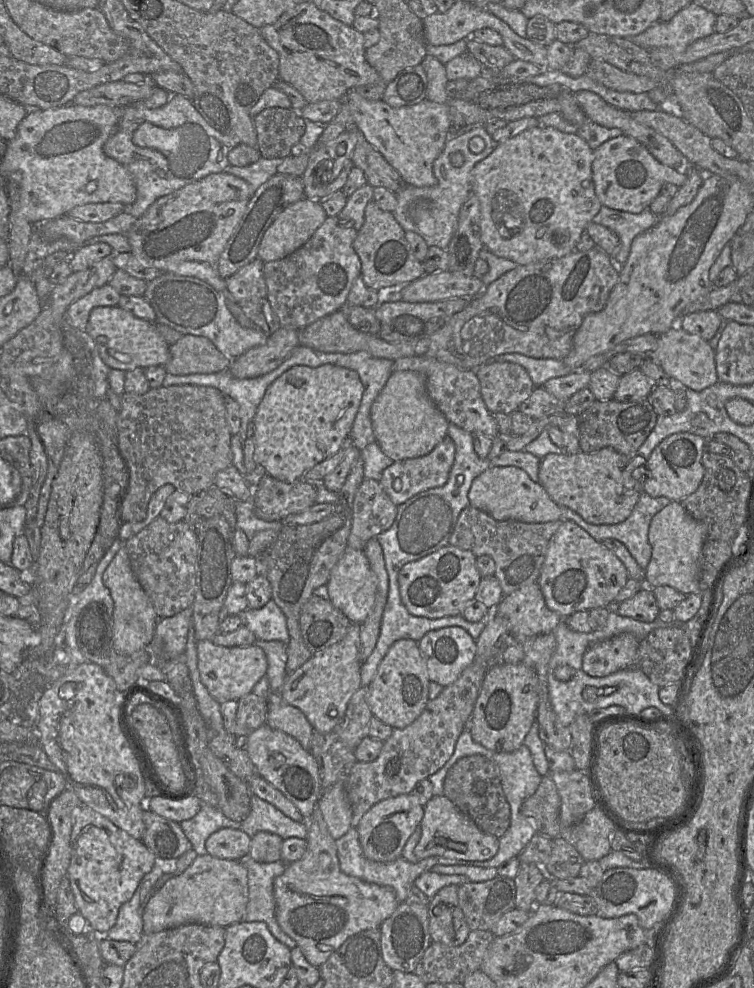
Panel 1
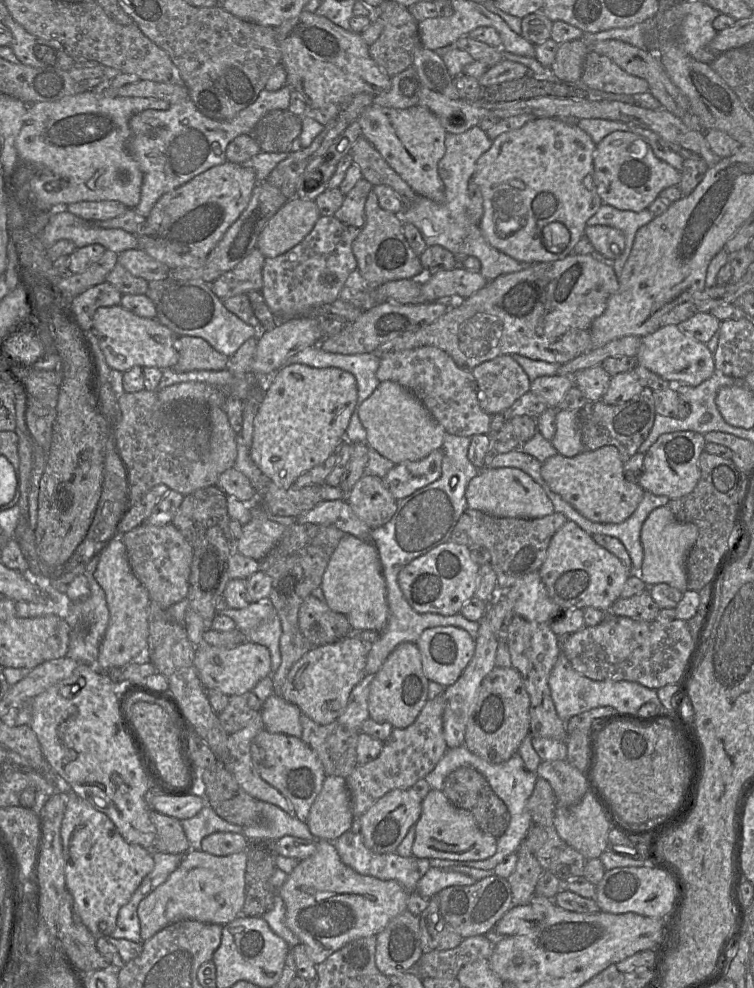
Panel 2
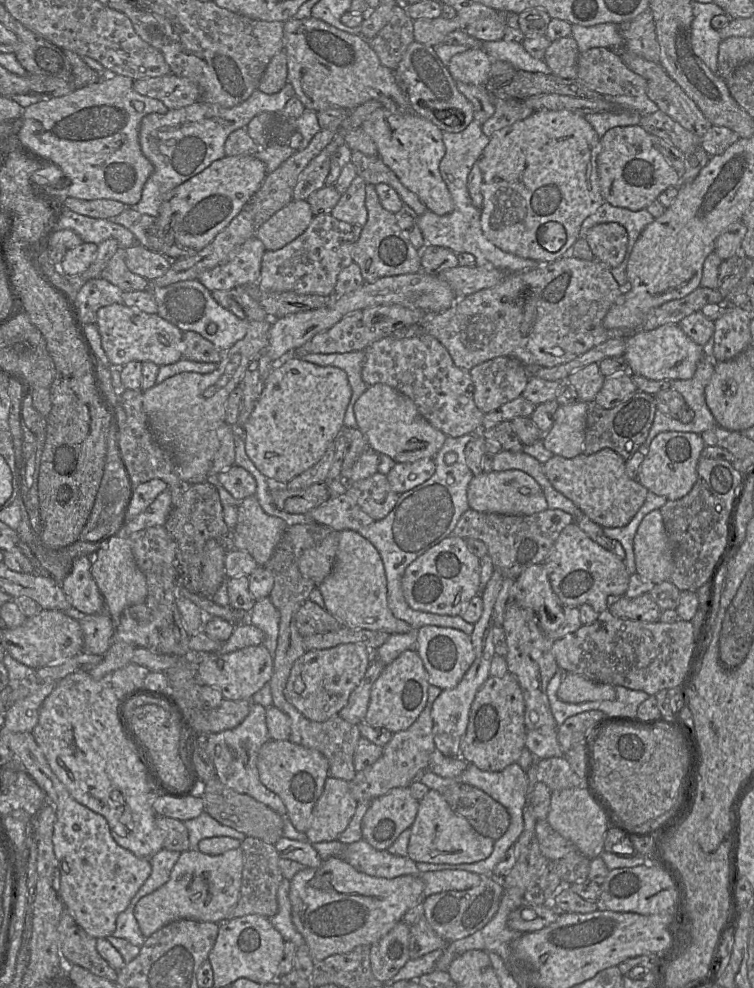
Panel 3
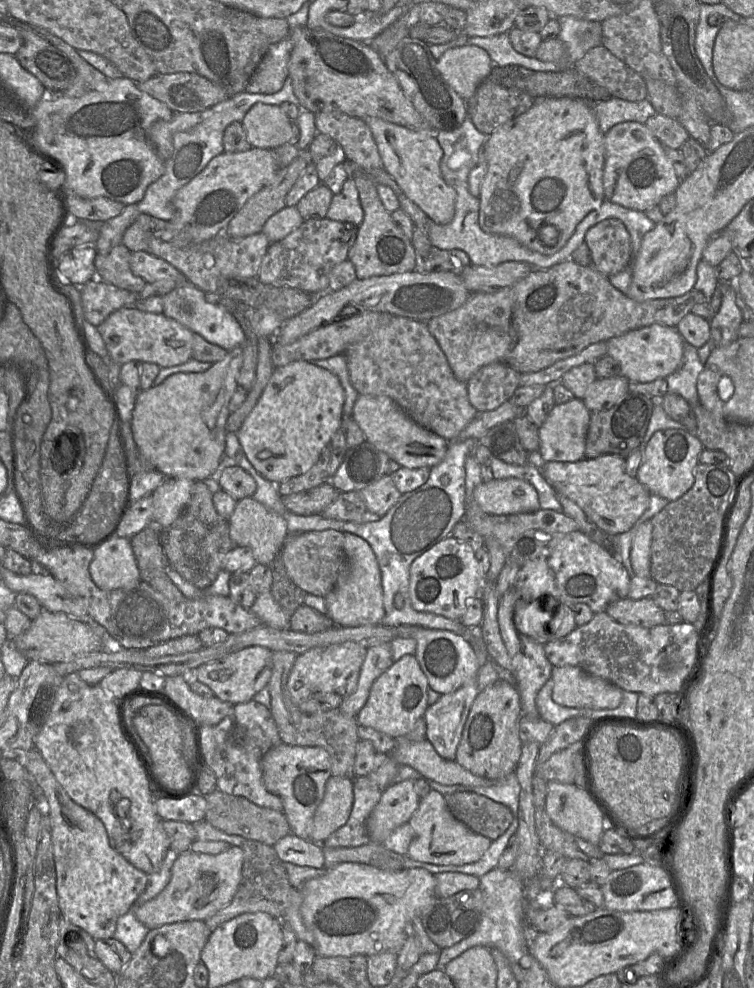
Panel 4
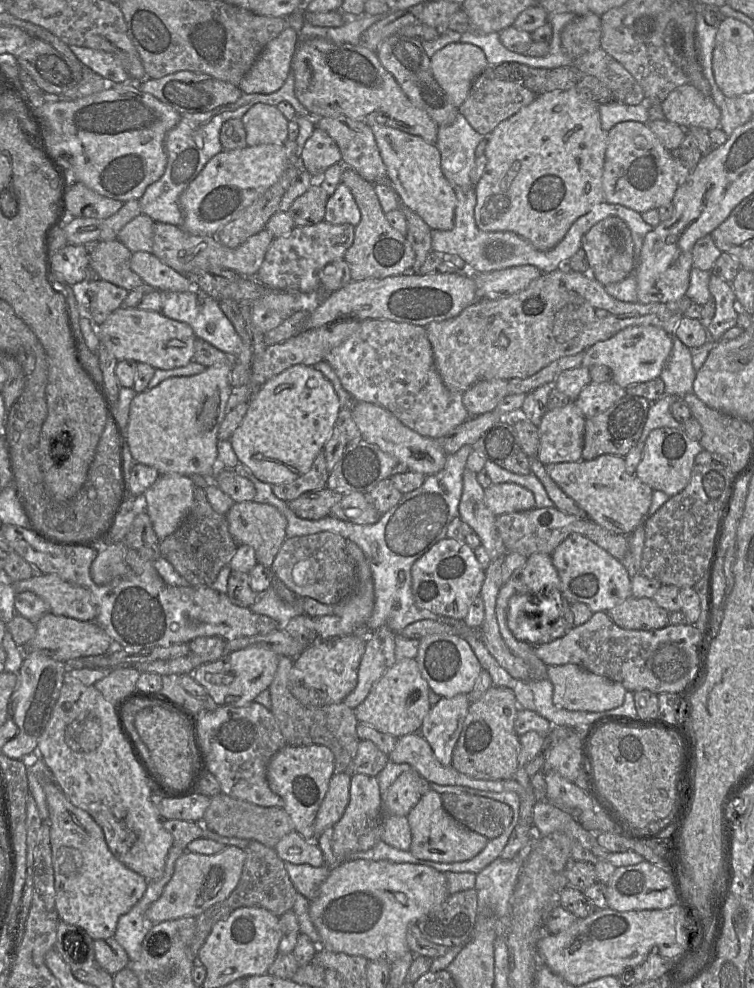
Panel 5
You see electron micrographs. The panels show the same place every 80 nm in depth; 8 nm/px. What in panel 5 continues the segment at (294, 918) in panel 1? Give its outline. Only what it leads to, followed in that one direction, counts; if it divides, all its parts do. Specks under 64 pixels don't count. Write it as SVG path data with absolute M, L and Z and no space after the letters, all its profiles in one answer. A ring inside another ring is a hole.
M345 860L330 868L330 874L321 884L317 897L310 901L309 917L325 949L363 956L368 961L385 960L391 964L411 952L406 941L408 927L441 904L448 895L446 875L431 866L388 860Z

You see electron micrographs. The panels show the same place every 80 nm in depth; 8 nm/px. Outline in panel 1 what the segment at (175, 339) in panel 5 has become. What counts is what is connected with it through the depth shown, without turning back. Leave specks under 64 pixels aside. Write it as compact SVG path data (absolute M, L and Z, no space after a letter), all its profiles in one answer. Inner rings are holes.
M100 306L91 310L84 331L86 349L91 354L87 343L95 347L110 369L130 371L135 368L164 366L170 358L169 346L156 329L155 322L136 317L131 312L117 306Z

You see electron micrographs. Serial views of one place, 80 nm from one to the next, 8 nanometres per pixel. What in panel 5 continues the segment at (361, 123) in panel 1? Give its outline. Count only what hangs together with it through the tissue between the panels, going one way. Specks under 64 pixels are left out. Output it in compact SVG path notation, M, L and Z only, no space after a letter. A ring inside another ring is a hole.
M376 124L371 130L386 166L387 178L401 201L416 212L432 230L452 229L456 195L441 170L441 156L436 145L389 126Z

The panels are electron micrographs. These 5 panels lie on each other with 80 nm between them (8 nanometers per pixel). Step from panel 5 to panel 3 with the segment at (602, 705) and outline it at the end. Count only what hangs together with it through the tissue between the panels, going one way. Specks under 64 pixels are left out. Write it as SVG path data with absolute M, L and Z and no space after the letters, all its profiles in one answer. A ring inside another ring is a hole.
M567 672L557 690L557 696L561 701L573 704L613 701L616 699L616 690L613 685L595 682L582 675Z

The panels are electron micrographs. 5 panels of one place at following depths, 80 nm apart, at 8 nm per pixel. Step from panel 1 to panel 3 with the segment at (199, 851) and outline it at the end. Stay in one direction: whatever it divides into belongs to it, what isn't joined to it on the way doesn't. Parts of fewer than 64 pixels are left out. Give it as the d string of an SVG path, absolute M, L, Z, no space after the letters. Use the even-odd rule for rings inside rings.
M205 811L198 817L183 823L188 830L190 850L197 850L198 843L205 838L226 836L242 842L247 837L241 832L219 824Z

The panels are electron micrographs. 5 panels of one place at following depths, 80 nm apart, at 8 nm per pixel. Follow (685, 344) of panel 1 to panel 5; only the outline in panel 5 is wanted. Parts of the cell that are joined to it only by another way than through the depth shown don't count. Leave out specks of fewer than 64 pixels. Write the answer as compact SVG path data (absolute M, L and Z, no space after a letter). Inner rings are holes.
M654 325L629 326L585 350L583 366L608 366L613 373L613 382L622 389L644 383L660 377L673 348L673 336Z

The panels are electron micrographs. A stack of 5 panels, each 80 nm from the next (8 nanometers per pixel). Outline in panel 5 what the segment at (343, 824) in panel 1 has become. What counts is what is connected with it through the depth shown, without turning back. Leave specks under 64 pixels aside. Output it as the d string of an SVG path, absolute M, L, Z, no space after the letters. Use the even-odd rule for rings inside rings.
M334 773L331 777L328 791L314 821L316 836L321 835L343 816L350 799L351 776L349 773Z

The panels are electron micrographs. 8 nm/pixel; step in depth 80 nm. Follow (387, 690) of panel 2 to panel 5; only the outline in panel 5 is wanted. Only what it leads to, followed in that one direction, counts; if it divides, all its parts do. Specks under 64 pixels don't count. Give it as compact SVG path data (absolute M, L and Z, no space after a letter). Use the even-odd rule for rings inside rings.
M404 658L383 673L373 684L365 700L354 709L354 713L360 723L399 738L420 731L432 706L429 691L429 685L422 677L416 659Z

